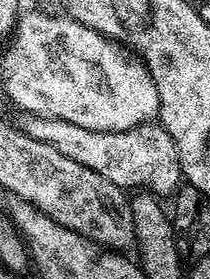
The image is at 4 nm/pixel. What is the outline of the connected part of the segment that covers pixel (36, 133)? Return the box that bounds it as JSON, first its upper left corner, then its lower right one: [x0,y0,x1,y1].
[21,113,184,196]

